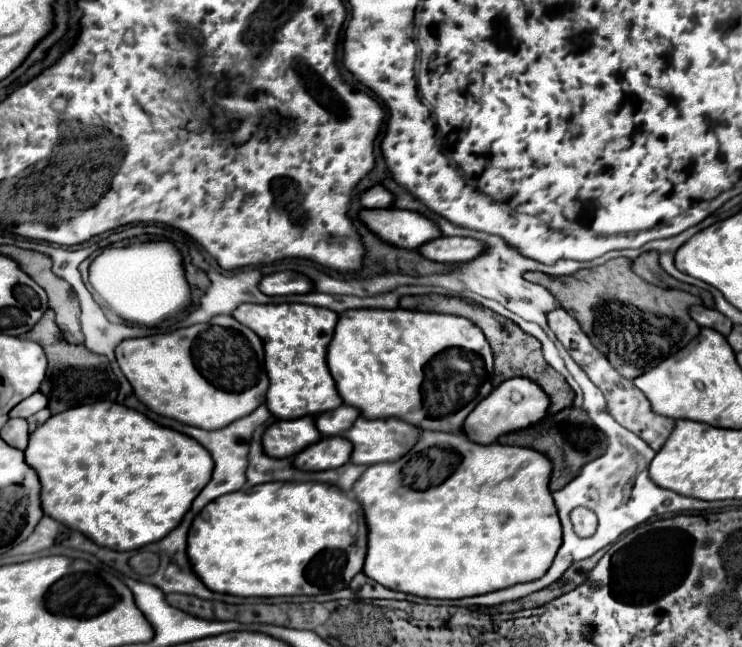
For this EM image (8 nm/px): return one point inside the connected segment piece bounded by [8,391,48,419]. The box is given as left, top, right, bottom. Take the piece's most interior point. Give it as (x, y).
(36, 401)

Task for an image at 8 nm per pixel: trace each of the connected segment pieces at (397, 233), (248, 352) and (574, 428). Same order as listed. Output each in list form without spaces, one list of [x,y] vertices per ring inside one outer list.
[[[394,207],[362,209],[358,217],[382,241],[402,249],[416,249],[430,239],[440,237],[436,223],[414,211],[402,211]]]
[[[216,315],[208,323],[170,333],[124,339],[116,347],[116,359],[144,405],[200,429],[222,429],[246,417],[266,401],[270,385],[260,337],[232,315]]]
[[[566,407],[564,411],[558,411],[556,415],[548,415],[546,419],[542,419],[540,423],[524,429],[524,431],[500,435],[498,441],[502,445],[530,447],[530,449],[546,455],[554,465],[554,471],[552,471],[554,475],[550,481],[552,491],[566,487],[576,475],[580,475],[580,467],[584,467],[584,463],[590,463],[592,459],[598,459],[600,455],[604,455],[604,447],[606,447],[604,433],[592,423],[592,419],[588,419],[588,413],[580,407]]]

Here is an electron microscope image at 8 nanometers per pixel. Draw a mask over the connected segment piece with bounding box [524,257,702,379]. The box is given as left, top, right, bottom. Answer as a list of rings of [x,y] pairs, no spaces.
[[[618,257],[600,267],[582,269],[568,277],[552,277],[544,273],[524,273],[524,279],[546,287],[558,303],[580,323],[592,345],[612,363],[612,367],[626,379],[654,369],[682,347],[686,347],[700,331],[688,315],[688,307],[700,305],[702,299],[676,289],[662,289],[644,283],[632,271],[632,259]]]

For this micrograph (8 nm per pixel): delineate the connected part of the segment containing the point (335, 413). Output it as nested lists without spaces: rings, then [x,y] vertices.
[[[340,405],[332,411],[326,411],[322,415],[316,417],[316,427],[322,435],[342,435],[346,429],[352,427],[352,423],[358,419],[360,411],[356,411],[356,407],[348,407],[348,405]]]

